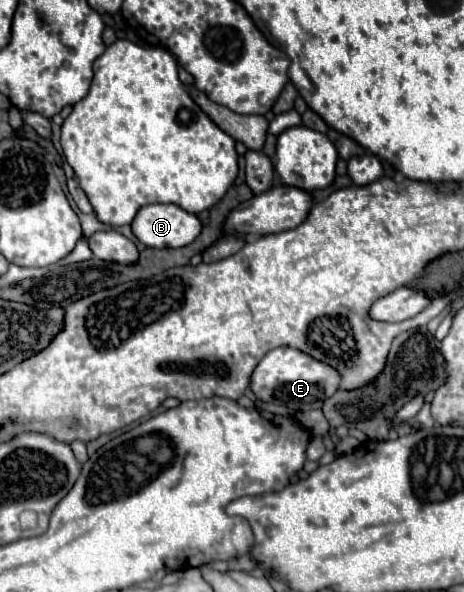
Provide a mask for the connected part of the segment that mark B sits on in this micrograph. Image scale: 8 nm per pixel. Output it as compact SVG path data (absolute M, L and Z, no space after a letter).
M148 204L138 210L130 228L148 248L182 248L194 242L202 222L174 204Z

